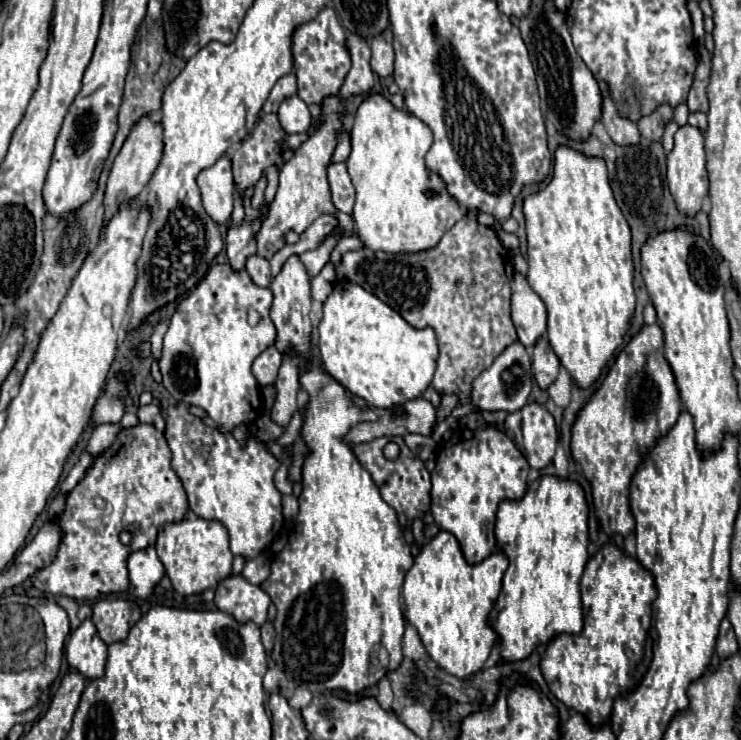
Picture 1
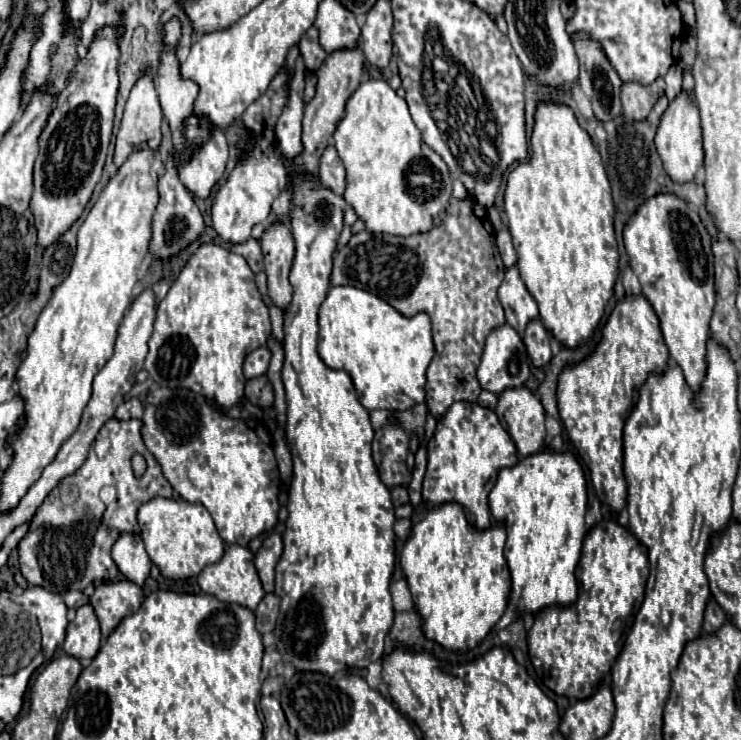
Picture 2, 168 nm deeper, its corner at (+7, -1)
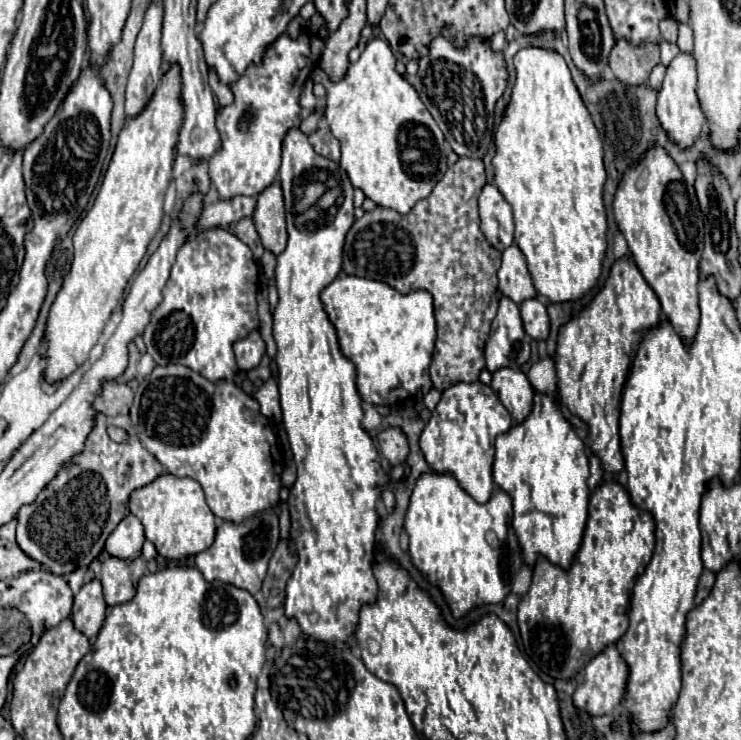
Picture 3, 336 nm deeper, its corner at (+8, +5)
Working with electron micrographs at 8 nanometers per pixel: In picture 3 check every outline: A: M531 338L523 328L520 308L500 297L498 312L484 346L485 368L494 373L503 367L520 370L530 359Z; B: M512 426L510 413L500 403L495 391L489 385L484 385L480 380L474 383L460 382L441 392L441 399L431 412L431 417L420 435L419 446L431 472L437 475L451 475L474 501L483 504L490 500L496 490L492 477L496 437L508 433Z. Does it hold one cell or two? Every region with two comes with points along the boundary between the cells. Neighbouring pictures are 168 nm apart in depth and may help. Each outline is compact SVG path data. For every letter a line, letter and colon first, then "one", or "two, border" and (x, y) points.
A: one
B: one

